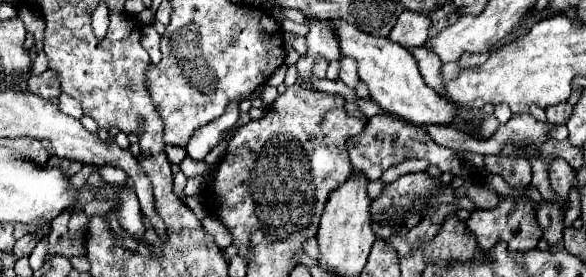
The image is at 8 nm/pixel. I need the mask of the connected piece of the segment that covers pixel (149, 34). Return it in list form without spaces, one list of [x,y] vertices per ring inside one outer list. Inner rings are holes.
[[[144,26],[144,30],[142,30],[142,46],[150,54],[150,60],[156,64],[160,60],[160,34],[154,30],[154,26]]]

